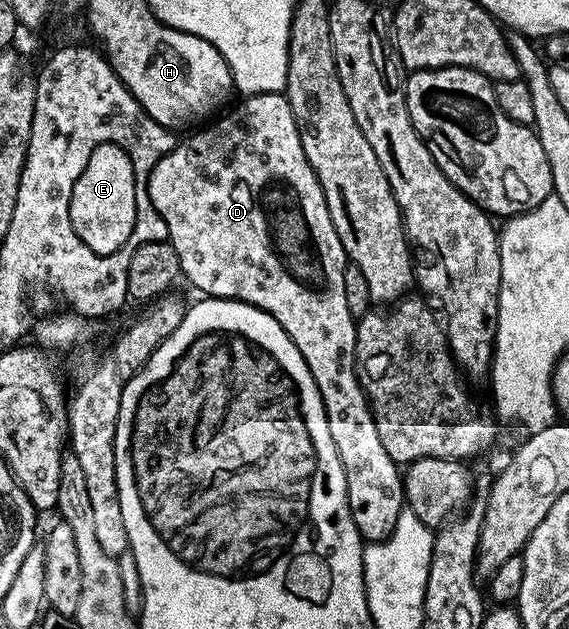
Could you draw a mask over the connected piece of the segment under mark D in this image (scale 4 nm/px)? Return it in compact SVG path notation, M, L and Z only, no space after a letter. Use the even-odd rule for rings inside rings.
M284 93L251 94L241 101L245 102L239 103L230 114L222 113L212 124L185 136L190 136L190 138L185 138L182 142L180 139L174 145L173 151L167 156L163 156L163 160L159 160L159 164L155 164L149 177L151 204L155 204L155 212L159 212L159 216L163 216L163 224L167 224L167 232L169 233L167 241L173 245L175 252L179 252L179 264L184 281L189 281L195 289L202 290L200 292L202 295L210 298L230 298L236 302L246 302L263 312L267 312L281 325L283 332L287 332L287 336L291 336L295 348L299 348L299 352L319 388L319 396L323 400L323 408L327 412L327 428L331 428L331 440L335 440L335 452L339 452L339 460L343 464L343 472L347 476L347 500L351 508L351 516L355 520L355 528L366 543L382 542L395 528L395 520L399 518L405 506L405 487L403 474L398 463L393 462L391 456L387 456L387 448L383 448L383 440L379 440L379 432L373 419L373 410L369 407L365 390L357 379L357 361L355 360L357 323L351 308L347 308L347 296L343 289L343 272L347 265L345 249L335 232L335 224L331 224L331 212L327 212L327 200L323 196L323 188L303 152L303 144L299 140L299 128L295 124L295 116L291 112L288 98L285 97Z

